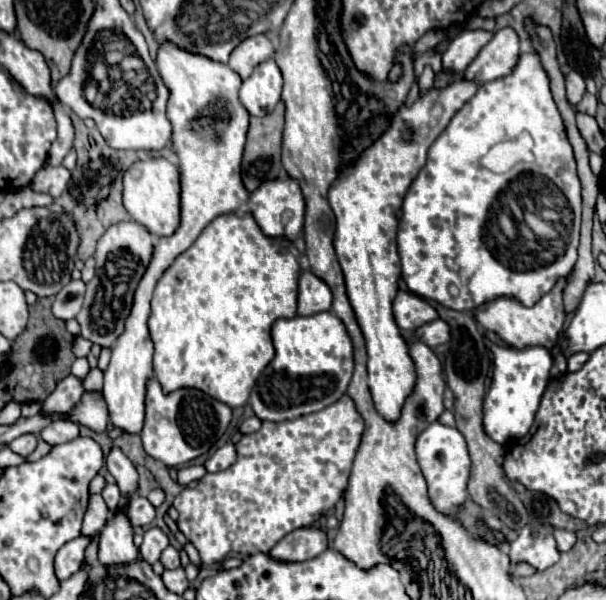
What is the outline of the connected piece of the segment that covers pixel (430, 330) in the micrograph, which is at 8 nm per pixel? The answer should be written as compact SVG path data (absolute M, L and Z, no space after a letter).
M435 319L431 323L425 323L423 327L419 327L415 331L415 335L427 343L429 347L437 347L441 343L447 343L449 337L451 337L451 329L447 327L447 323L443 319Z

